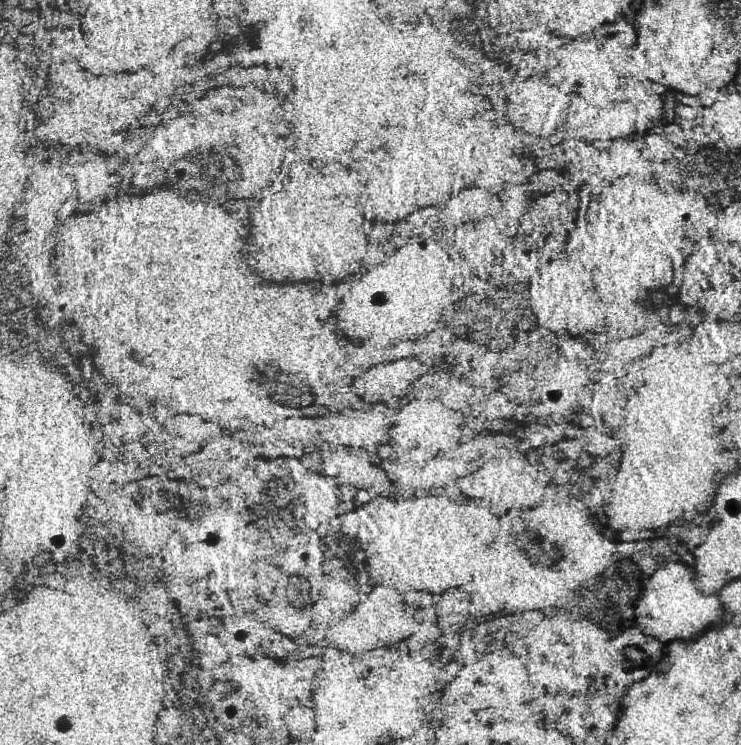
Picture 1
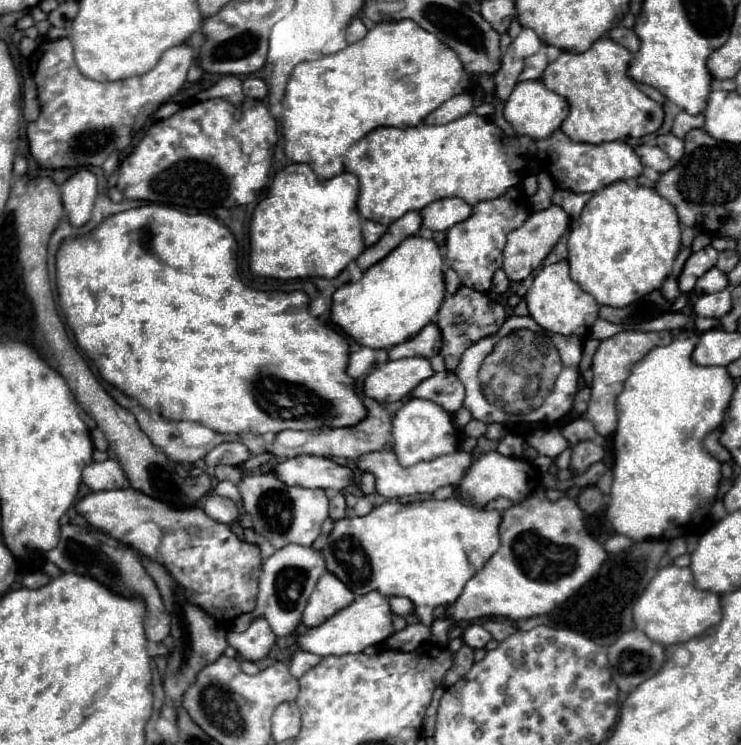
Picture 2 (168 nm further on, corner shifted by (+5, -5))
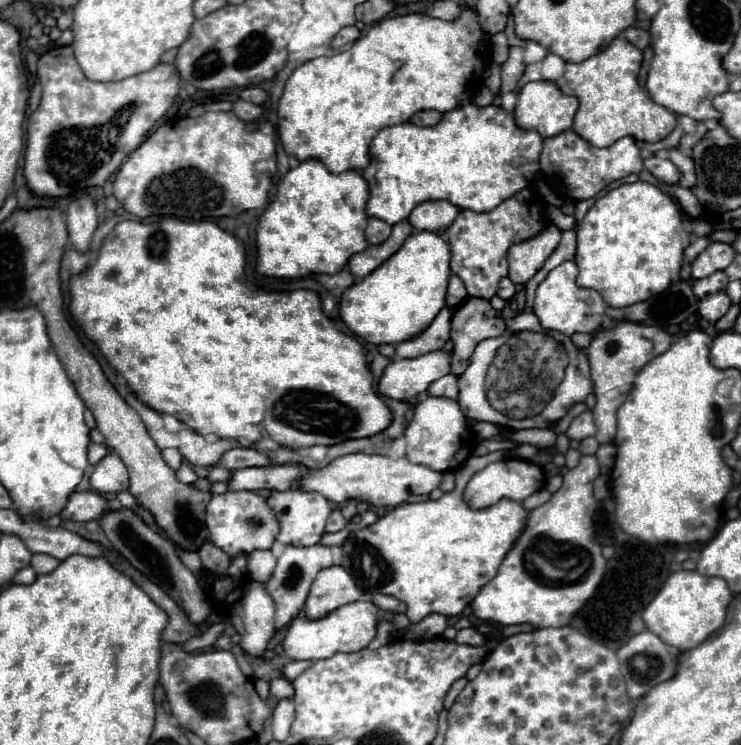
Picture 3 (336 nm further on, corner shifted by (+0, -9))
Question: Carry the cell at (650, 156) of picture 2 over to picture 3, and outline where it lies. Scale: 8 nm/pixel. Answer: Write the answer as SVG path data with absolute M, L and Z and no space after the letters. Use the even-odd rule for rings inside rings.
M650 156L648 160L644 160L644 168L664 184L678 184L680 180L680 172L676 170L676 166L662 156Z

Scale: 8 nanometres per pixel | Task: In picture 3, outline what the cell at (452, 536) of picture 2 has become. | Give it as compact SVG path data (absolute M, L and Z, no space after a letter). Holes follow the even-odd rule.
M501 451L485 456L470 456L454 474L456 480L454 490L446 492L440 500L400 504L388 514L384 514L376 524L350 532L348 542L342 546L346 552L342 566L352 574L358 588L362 592L388 594L406 602L408 606L406 616L410 622L420 622L422 618L434 612L444 616L458 616L466 608L466 604L470 604L472 598L480 592L480 588L486 582L490 582L490 578L498 572L502 558L514 546L528 518L528 510L524 510L520 502L510 498L502 498L488 510L472 510L462 500L462 492L472 475L498 460L501 460Z

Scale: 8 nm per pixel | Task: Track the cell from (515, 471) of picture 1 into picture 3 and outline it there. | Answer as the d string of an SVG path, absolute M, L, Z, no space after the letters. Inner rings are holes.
M508 458L508 460L488 464L484 470L476 472L464 490L464 500L468 502L470 508L488 508L496 504L500 498L510 498L520 502L530 494L534 494L536 490L540 490L542 486L544 486L544 472L540 466L526 460Z

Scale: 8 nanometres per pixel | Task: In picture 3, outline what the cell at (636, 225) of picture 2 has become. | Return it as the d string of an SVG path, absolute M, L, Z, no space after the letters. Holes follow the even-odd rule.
M642 180L634 184L620 184L618 188L598 198L596 204L584 216L576 236L578 236L576 266L580 270L578 284L596 290L606 300L606 304L614 308L632 306L636 302L644 302L664 292L670 286L670 282L678 276L684 250L690 244L690 236L682 222L680 204L676 204L658 186Z

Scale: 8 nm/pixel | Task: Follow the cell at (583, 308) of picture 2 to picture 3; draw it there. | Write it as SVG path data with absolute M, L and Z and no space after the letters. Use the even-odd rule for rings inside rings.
M572 260L562 262L556 266L540 284L534 298L534 314L540 318L540 324L548 330L560 330L566 336L572 336L574 332L594 332L604 322L604 310L606 304L602 296L596 290L580 288L576 284L578 268Z

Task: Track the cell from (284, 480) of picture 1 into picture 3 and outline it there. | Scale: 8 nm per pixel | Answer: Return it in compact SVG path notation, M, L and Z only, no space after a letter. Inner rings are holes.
M284 490L284 492L272 492L268 498L268 506L274 510L278 522L280 522L280 534L278 542L282 544L294 544L294 546L314 546L320 544L320 538L324 534L326 520L332 512L330 502L322 494L312 494L304 490Z

